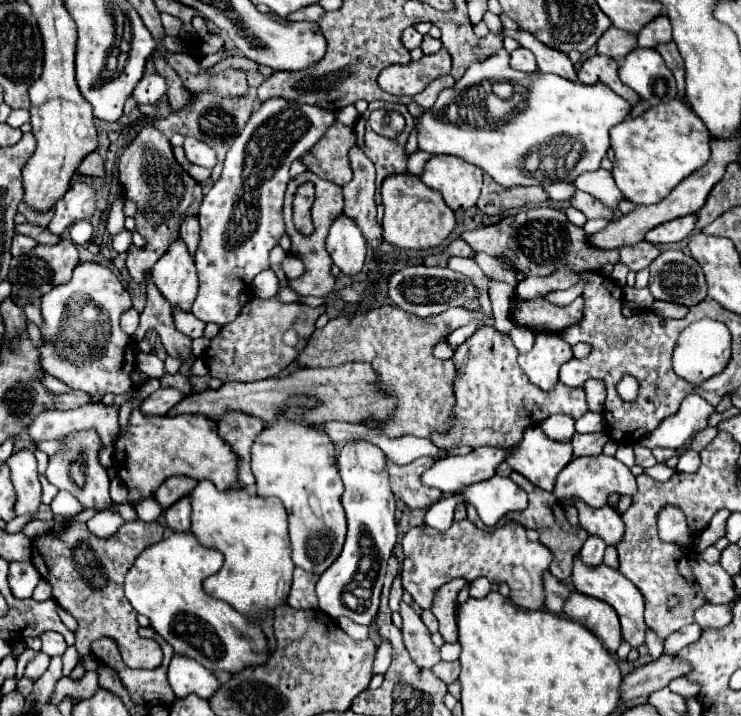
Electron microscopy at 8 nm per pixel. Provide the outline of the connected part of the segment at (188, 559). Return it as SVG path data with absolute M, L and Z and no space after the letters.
M173 531L167 539L159 541L157 545L149 545L143 549L137 559L133 561L127 577L125 577L125 597L129 603L145 617L149 617L151 627L167 641L173 645L175 653L183 653L199 661L203 667L209 671L241 671L245 665L257 665L267 661L267 639L265 633L249 625L245 621L245 615L237 613L231 605L225 601L213 599L203 591L203 579L217 573L223 565L223 555L217 549L203 547L199 539L193 535L193 531Z

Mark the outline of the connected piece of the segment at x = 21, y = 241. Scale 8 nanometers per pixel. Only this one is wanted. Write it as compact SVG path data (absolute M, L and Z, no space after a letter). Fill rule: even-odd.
M15 235L15 237L13 237L13 247L11 247L11 255L13 255L13 257L19 257L19 255L27 253L29 249L33 249L35 245L37 245L37 241L33 241L33 239L25 237L25 235Z

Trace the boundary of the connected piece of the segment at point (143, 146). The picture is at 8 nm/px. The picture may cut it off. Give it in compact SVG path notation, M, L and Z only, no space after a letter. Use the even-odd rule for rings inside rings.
M145 125L125 147L123 155L119 157L119 179L123 183L125 197L137 203L135 231L145 241L143 247L129 247L127 271L133 281L143 283L143 275L157 263L157 259L161 259L169 243L177 237L181 217L197 215L203 193L201 185L193 181L185 169L181 169L181 165L177 165L171 153L171 143L153 125Z

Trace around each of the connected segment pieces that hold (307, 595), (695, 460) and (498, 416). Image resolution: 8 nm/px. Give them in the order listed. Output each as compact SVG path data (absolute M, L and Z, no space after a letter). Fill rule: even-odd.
M295 569L293 585L289 593L289 605L293 609L315 609L317 607L317 595L315 585L311 585L311 575L303 569Z
M687 451L687 453L683 453L683 455L679 457L677 471L681 471L681 473L695 473L695 471L699 469L699 463L701 463L699 453L695 453L695 451Z
M483 325L479 327L465 343L461 343L453 355L457 377L455 377L455 423L453 429L445 433L437 433L431 441L441 449L459 449L463 445L477 449L483 445L495 449L513 447L521 433L527 427L539 425L553 413L563 413L573 419L579 419L587 413L585 389L583 387L567 387L559 383L553 391L545 393L537 389L529 377L517 365L519 351L515 349L509 337L501 337L495 327Z

